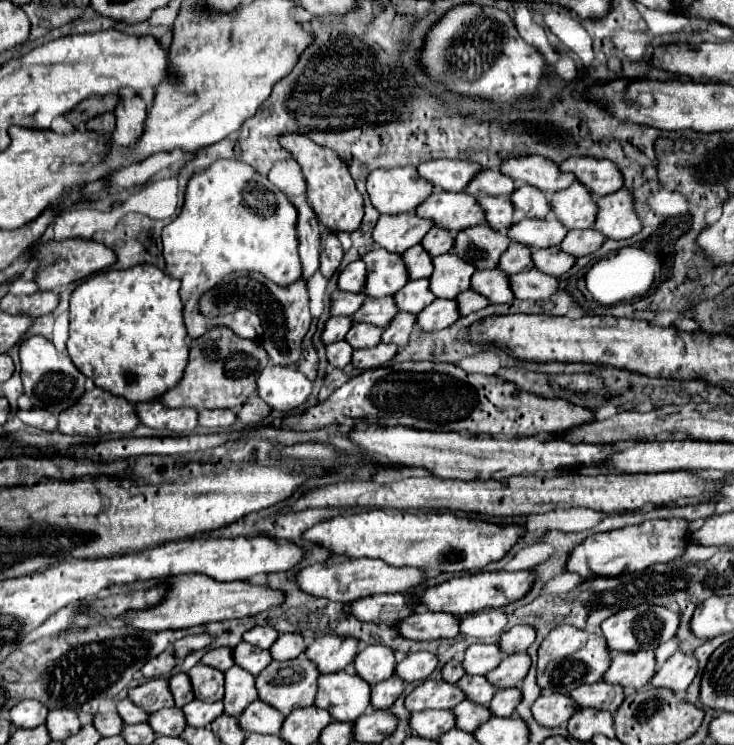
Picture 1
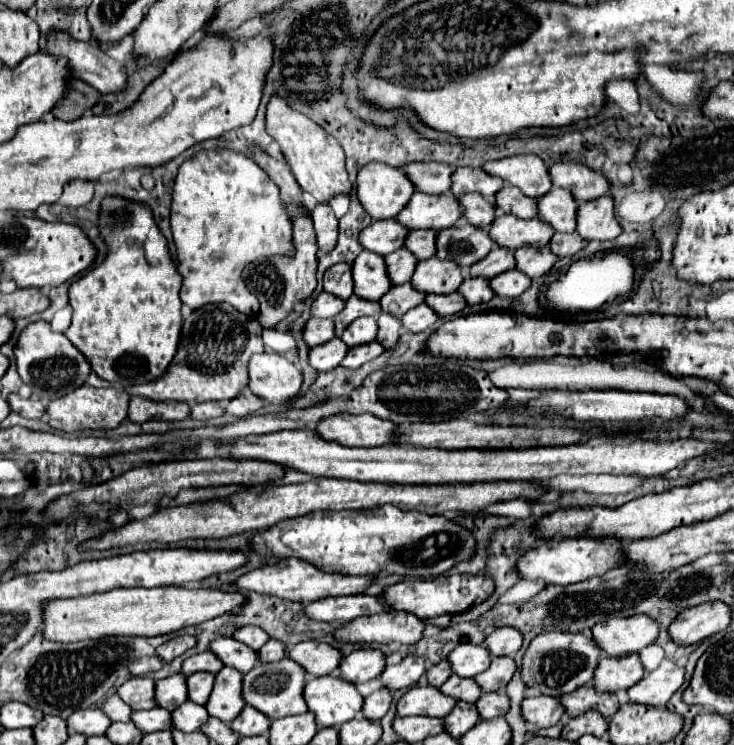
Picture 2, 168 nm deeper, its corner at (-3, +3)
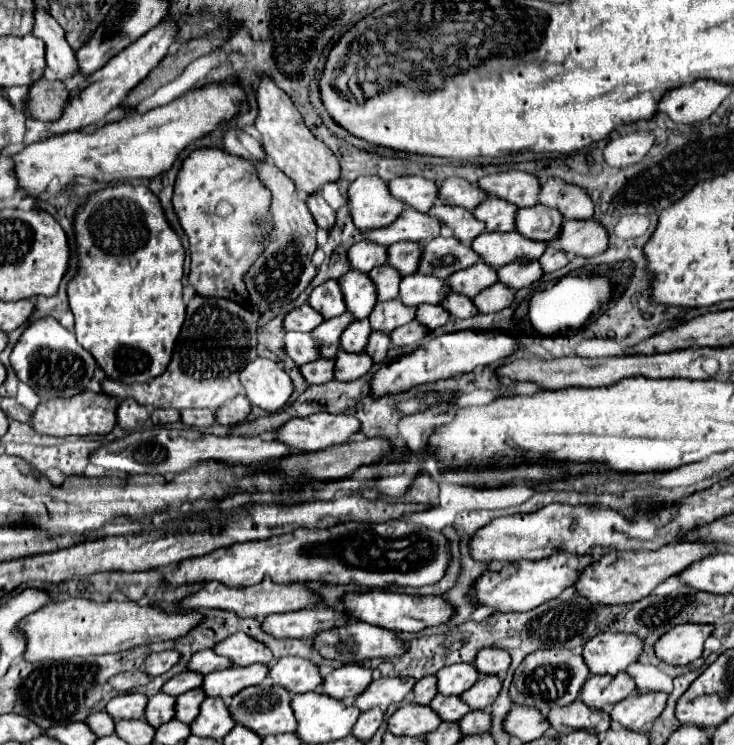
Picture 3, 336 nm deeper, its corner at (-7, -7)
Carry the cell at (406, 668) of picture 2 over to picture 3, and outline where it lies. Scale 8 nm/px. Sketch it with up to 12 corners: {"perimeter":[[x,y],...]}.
{"perimeter":[[384,676],[374,680],[356,706],[388,708],[400,704],[414,688],[410,676]]}

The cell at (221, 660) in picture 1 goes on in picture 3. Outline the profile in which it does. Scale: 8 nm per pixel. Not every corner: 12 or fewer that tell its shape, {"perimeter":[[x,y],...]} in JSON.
{"perimeter":[[182,672],[162,686],[162,692],[180,694],[200,688],[204,674]]}

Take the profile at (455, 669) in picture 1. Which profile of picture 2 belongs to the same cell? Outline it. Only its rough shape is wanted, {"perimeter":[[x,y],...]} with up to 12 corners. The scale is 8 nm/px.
{"perimeter":[[446,660],[426,670],[428,686],[440,688],[450,674]]}

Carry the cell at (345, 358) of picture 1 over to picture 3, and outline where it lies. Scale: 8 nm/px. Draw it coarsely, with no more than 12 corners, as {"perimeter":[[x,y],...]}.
{"perimeter":[[318,358],[300,366],[308,384],[334,380],[334,358]]}

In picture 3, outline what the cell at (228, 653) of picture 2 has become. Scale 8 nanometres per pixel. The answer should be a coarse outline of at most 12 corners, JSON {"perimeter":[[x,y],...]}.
{"perimeter":[[214,650],[196,652],[188,670],[210,674],[234,666]]}

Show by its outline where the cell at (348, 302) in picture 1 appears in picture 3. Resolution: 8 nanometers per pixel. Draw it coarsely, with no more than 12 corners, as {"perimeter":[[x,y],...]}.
{"perimeter":[[310,304],[294,308],[284,328],[312,332],[324,316]]}

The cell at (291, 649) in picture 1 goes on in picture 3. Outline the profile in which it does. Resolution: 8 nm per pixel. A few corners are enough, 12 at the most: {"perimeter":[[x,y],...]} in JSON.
{"perimeter":[[268,664],[206,674],[206,696],[230,700],[242,688],[264,682]]}

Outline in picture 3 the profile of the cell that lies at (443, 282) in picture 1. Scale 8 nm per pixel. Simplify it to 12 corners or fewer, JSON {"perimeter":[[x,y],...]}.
{"perimeter":[[424,274],[404,276],[400,300],[408,306],[440,304],[450,286]]}

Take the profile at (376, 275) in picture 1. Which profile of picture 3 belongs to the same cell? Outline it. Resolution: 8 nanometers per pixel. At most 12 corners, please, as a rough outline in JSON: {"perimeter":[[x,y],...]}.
{"perimeter":[[366,272],[340,278],[348,310],[368,318],[376,304],[376,284]]}

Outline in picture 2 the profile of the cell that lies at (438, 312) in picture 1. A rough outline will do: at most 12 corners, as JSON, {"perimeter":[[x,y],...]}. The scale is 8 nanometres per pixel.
{"perimeter":[[426,304],[408,310],[400,318],[410,332],[424,332],[436,320]]}

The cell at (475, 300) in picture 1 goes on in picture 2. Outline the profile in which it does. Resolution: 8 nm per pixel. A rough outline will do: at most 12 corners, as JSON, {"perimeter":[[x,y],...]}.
{"perimeter":[[426,294],[424,300],[438,316],[460,312],[466,302],[460,294]]}

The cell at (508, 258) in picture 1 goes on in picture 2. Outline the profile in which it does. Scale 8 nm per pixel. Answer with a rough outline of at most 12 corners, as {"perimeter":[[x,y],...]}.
{"perimeter":[[494,246],[470,266],[470,276],[494,278],[516,262],[512,252]]}

